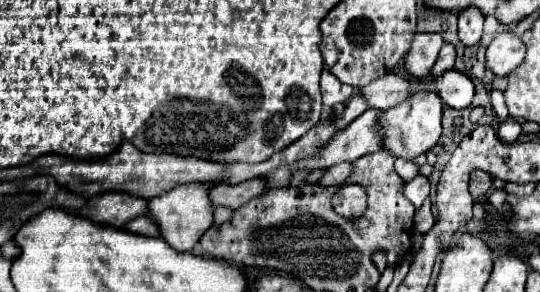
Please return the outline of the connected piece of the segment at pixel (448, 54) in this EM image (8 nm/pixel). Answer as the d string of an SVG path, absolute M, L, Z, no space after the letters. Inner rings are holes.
M444 44L442 50L440 50L438 62L436 62L432 74L438 76L442 70L450 70L454 66L454 60L456 60L456 46L454 44Z

